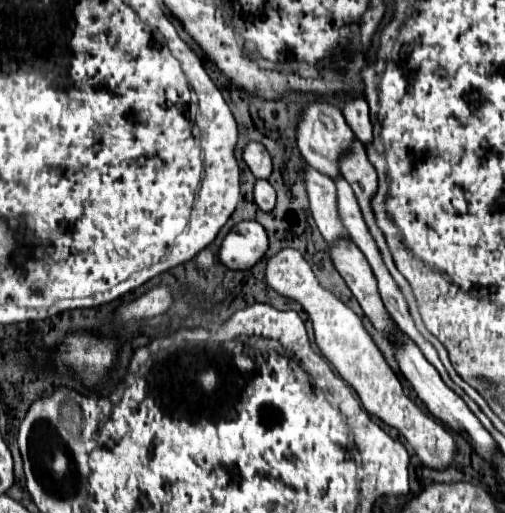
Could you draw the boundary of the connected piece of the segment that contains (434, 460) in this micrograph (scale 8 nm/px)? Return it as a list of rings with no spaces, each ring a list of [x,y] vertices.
[[[284,249],[266,263],[266,281],[272,289],[282,293],[284,297],[296,299],[302,303],[306,313],[314,323],[314,337],[320,353],[334,365],[338,375],[358,393],[362,407],[380,417],[390,427],[398,429],[408,443],[412,445],[414,453],[426,467],[444,469],[456,457],[456,445],[452,439],[452,431],[420,411],[420,407],[402,393],[402,383],[396,373],[386,363],[384,355],[364,329],[360,317],[346,307],[340,299],[336,299],[330,291],[320,287],[316,281],[308,261],[296,249]]]

